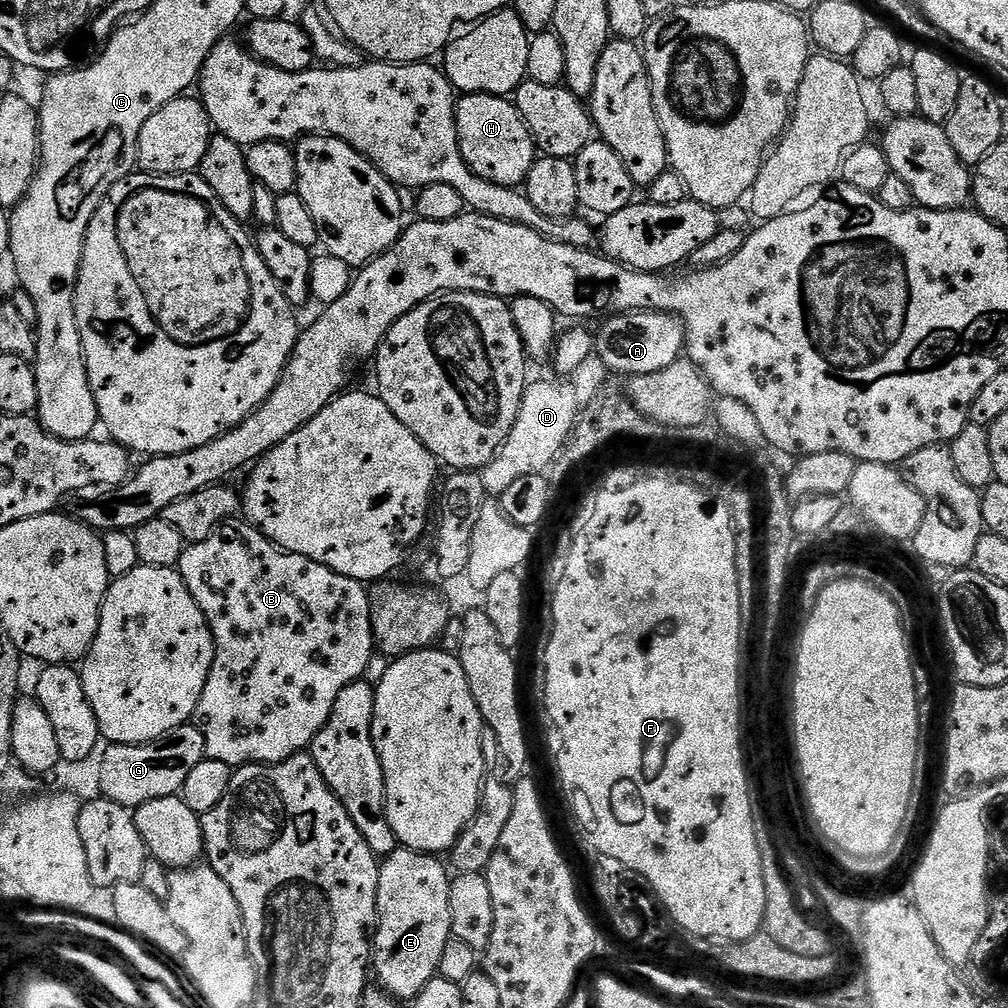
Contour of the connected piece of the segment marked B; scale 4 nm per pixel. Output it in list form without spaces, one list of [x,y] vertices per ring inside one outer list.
[[[229,518],[223,524],[217,524],[216,529],[205,540],[199,540],[197,544],[188,544],[180,559],[178,571],[186,582],[194,602],[198,602],[216,643],[216,657],[206,678],[206,686],[202,690],[202,698],[198,702],[194,717],[196,728],[202,730],[202,738],[206,742],[205,757],[226,762],[235,770],[245,764],[277,764],[305,751],[311,745],[312,739],[326,726],[334,710],[334,702],[338,702],[338,694],[342,694],[346,686],[361,679],[372,660],[374,641],[369,589],[361,581],[346,578],[310,558],[285,552],[272,540],[267,540],[258,529],[240,518]]]

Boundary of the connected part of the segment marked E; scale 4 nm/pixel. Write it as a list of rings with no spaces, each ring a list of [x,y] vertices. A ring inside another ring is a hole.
[[[397,847],[396,851],[391,852],[389,856],[383,857],[380,864],[380,877],[378,878],[378,906],[376,907],[376,930],[372,937],[372,962],[371,971],[378,979],[379,987],[383,988],[389,996],[396,997],[401,1002],[411,1002],[415,1000],[416,995],[424,989],[426,982],[435,980],[442,962],[442,950],[446,950],[446,942],[453,939],[452,923],[450,922],[450,872],[446,867],[444,869],[443,859],[426,852],[411,852],[408,848]]]

